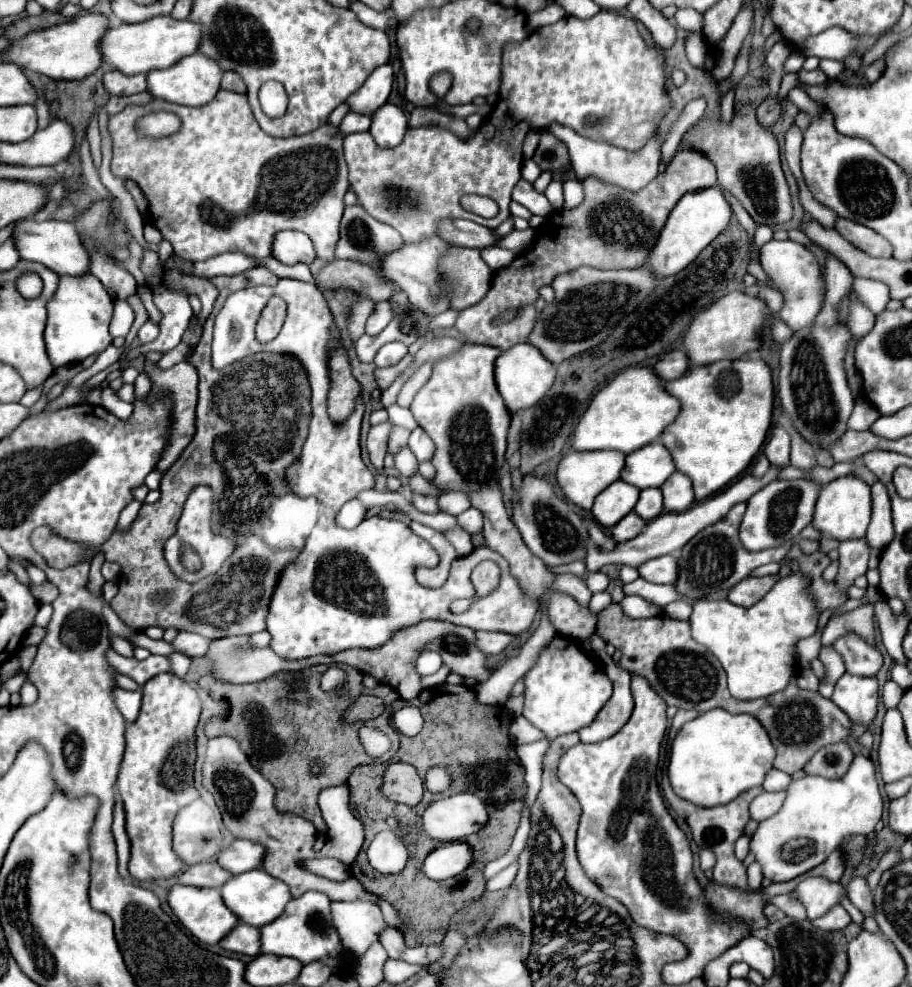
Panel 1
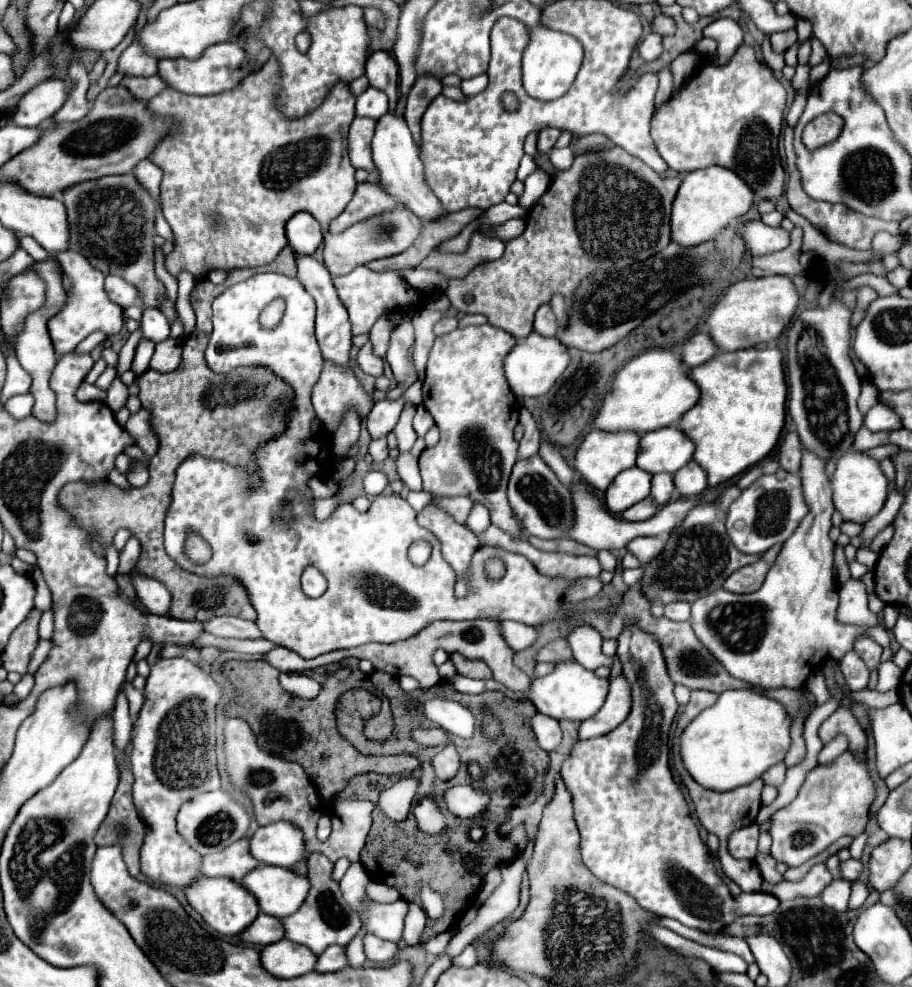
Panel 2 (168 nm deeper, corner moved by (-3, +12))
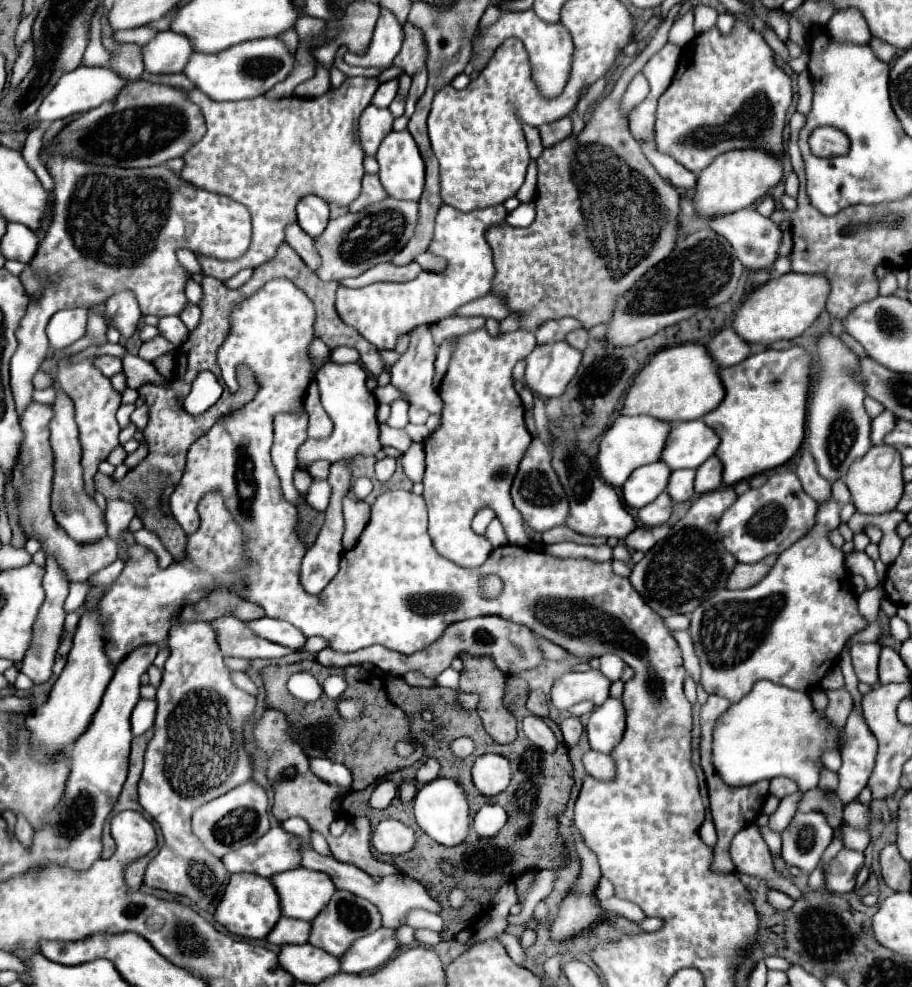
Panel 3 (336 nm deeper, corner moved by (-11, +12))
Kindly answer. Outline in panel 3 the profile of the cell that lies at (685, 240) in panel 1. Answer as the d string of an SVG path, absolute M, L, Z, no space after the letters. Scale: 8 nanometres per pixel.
M741 149L721 153L707 169L699 173L695 187L695 209L703 219L733 213L757 205L783 177L783 163L771 151Z

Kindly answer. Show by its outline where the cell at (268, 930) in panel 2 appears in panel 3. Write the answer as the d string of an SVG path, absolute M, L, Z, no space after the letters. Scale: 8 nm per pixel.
M281 917L279 923L269 933L267 941L273 945L293 945L293 943L305 943L309 939L311 923L301 919L289 919Z

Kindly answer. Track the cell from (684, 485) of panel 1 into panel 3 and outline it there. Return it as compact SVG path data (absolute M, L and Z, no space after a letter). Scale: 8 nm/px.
M713 455L709 457L699 469L697 469L697 477L695 477L695 491L697 493L707 493L707 491L715 491L721 487L723 483L723 465L721 461Z

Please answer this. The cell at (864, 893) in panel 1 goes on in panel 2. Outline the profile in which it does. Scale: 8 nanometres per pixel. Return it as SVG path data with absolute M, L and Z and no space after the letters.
M849 859L849 861L841 863L841 875L843 875L843 879L855 881L855 879L861 877L861 873L863 873L863 863L861 863L861 861Z

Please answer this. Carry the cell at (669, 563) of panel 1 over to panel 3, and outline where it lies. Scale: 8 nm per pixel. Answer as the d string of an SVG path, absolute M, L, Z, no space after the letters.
M635 527L635 529L631 531L631 535L625 537L625 545L627 545L629 549L647 553L647 551L655 545L655 539L653 539L653 535L649 533L647 527Z

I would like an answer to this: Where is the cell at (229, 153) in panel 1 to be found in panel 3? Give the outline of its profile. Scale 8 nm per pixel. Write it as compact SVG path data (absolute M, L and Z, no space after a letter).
M349 77L339 89L331 89L321 97L315 99L299 99L299 97L281 97L281 99L267 99L267 97L255 97L247 101L227 101L219 103L209 99L203 91L193 89L189 91L189 97L193 103L197 103L205 115L207 121L207 133L205 137L195 143L185 153L185 169L179 173L185 181L213 191L227 195L239 203L243 203L253 219L253 239L249 251L235 259L235 261L219 261L219 259L199 259L203 273L209 277L215 277L219 281L227 281L235 273L239 273L245 267L259 267L265 261L273 259L273 253L277 251L279 243L285 239L283 229L287 223L295 221L295 205L303 195L319 195L329 203L337 205L349 205L353 199L357 199L361 191L361 177L363 177L363 147L359 145L357 135L357 121L363 113L363 109L371 103L375 91L379 87L379 79L367 79L367 77Z

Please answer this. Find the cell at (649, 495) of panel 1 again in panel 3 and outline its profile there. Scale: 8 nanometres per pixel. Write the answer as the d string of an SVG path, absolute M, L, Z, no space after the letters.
M679 469L671 473L669 485L667 485L667 493L671 495L673 501L687 501L693 497L693 479L695 479L695 471L693 469Z

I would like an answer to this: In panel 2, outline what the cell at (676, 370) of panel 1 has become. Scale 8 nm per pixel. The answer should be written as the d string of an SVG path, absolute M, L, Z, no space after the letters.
M697 331L693 333L681 349L681 361L685 363L685 367L697 367L705 361L709 361L711 357L717 355L717 347L713 345L711 337L705 331Z

